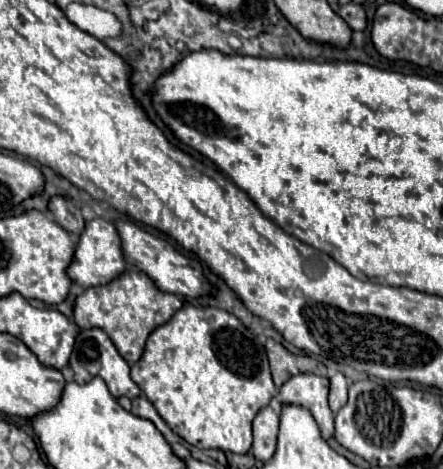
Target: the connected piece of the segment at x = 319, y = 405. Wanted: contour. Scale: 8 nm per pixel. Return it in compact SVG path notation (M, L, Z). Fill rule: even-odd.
M297 374L289 378L279 392L281 404L301 404L311 410L325 440L333 438L335 434L333 426L335 416L329 408L327 398L329 398L329 378L317 374Z

